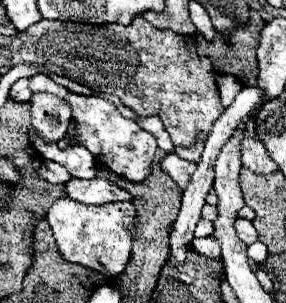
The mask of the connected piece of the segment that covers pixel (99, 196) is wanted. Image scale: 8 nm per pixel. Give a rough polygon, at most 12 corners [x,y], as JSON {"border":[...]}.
{"border":[[107,178],[65,184],[69,198],[83,204],[133,202]]}

